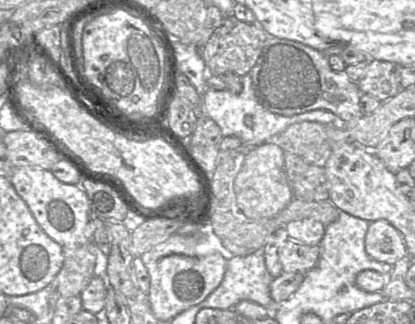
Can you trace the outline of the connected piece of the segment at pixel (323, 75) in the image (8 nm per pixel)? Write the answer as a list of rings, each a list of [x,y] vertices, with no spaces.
[[[266,33],[262,52],[249,73],[257,100],[272,113],[292,116],[312,110],[328,110],[338,117],[339,123],[357,120],[364,115],[360,107],[361,92],[357,83],[351,81],[345,72],[334,71],[329,64],[329,57],[324,52],[302,43],[280,39]]]

